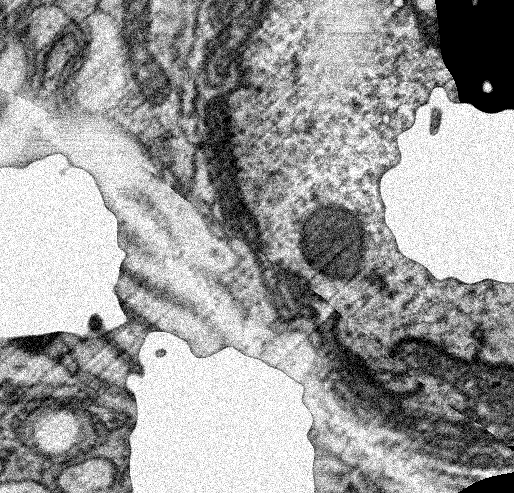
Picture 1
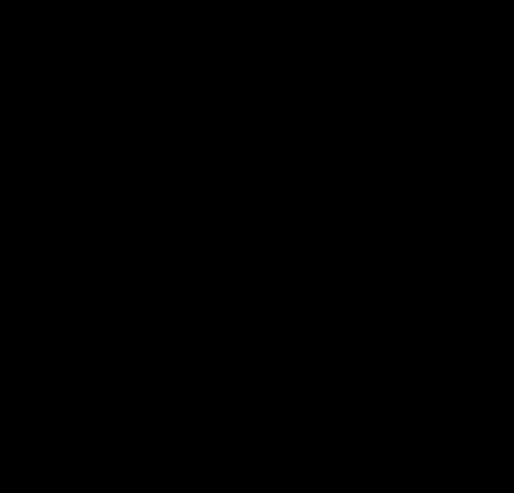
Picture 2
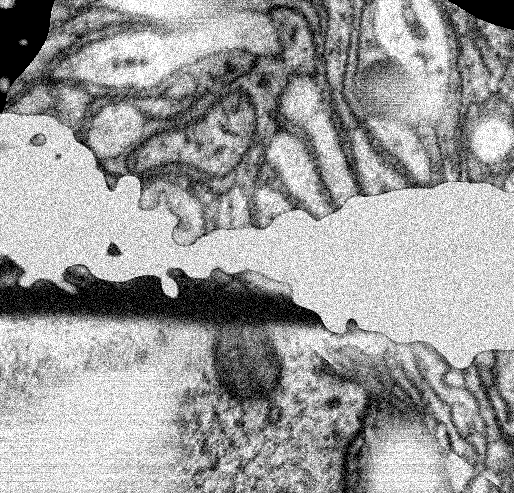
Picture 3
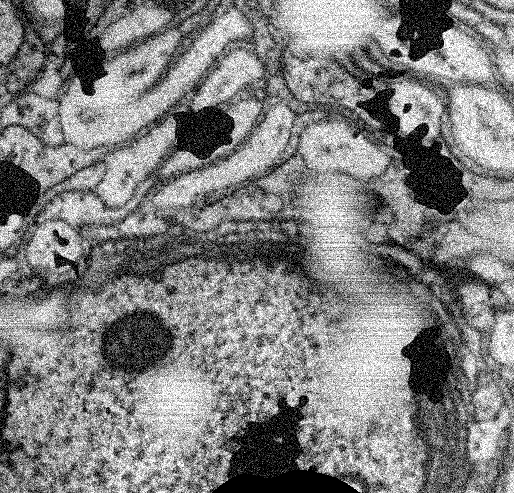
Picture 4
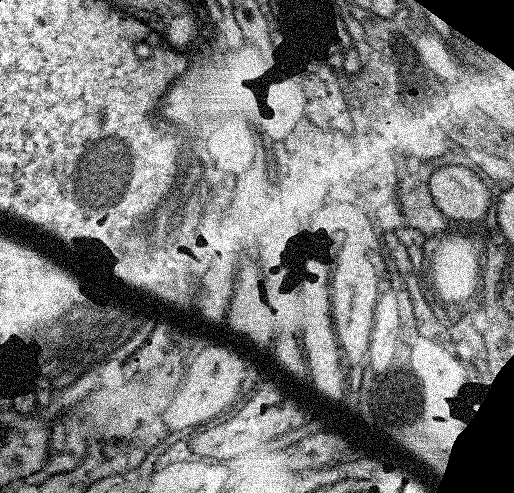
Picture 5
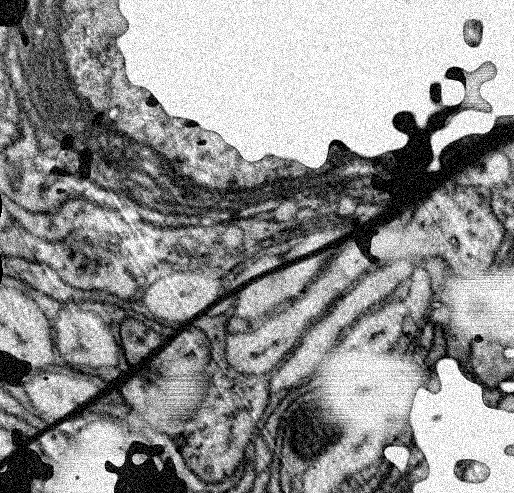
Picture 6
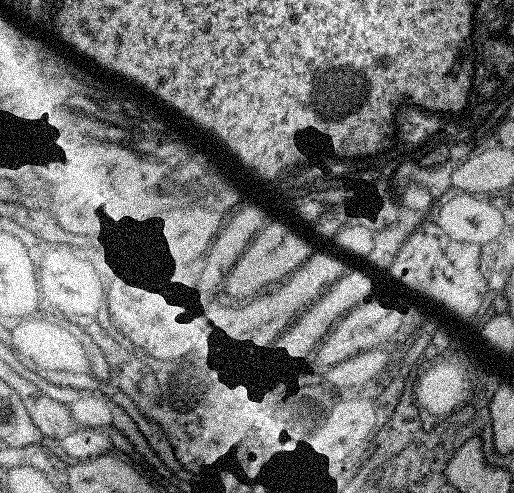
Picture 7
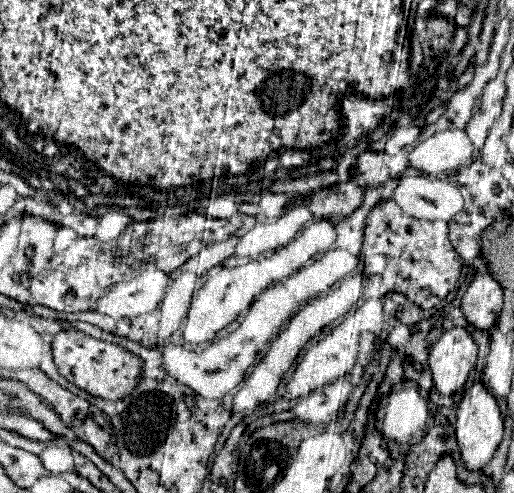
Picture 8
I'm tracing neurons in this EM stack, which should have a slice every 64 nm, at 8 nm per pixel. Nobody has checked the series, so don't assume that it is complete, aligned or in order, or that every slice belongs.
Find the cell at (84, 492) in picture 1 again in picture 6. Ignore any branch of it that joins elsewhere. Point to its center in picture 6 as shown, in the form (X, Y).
(497, 351)

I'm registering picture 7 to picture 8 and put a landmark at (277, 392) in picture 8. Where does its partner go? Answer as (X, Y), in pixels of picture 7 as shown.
(312, 357)

